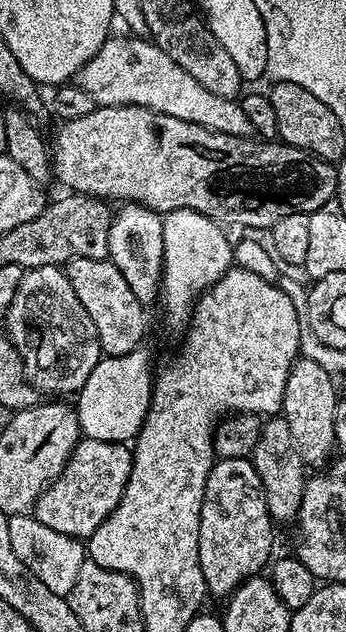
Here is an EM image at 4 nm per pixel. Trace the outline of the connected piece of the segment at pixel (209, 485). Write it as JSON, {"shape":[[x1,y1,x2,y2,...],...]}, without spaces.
{"shape":[[243,456,218,459,205,479,205,497,199,518,199,566,203,570,205,586,210,597,232,596,244,580,258,575,270,563,269,551,273,548,273,527,275,521,267,510,263,482,255,470,252,459]]}

